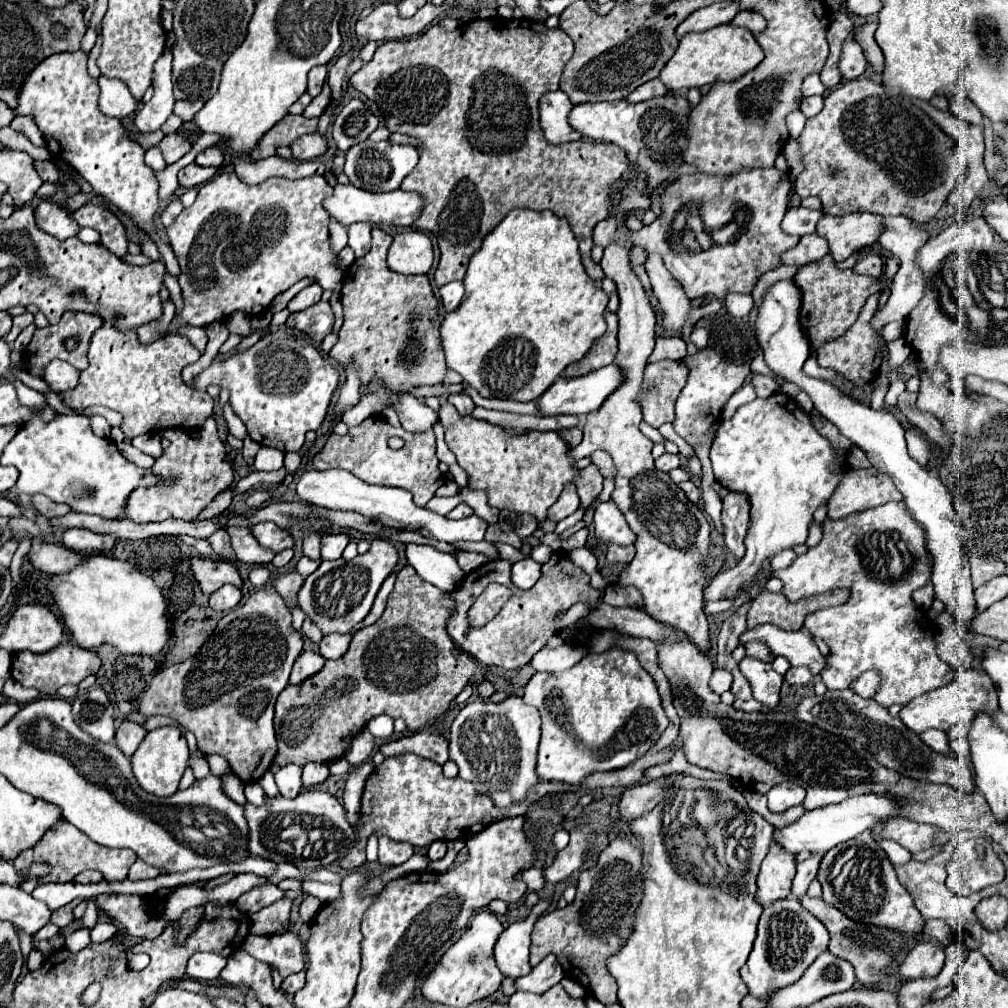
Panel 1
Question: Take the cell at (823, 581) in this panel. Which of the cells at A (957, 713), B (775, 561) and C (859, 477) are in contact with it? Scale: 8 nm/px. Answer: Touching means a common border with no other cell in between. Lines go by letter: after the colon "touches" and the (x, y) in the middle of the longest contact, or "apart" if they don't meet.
A: touches (928, 691)
B: touches (785, 567)
C: touches (864, 509)

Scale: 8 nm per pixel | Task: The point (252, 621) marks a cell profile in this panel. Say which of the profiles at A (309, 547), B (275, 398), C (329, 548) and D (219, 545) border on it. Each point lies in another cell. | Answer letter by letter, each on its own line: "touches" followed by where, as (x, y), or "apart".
A: apart
B: apart
C: apart
D: apart

